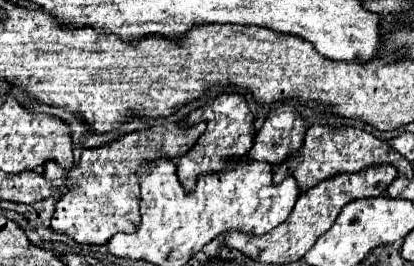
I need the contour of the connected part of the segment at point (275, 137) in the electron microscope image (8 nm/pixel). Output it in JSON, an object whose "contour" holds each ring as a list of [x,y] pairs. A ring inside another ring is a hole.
{"contour":[[[283,104],[267,116],[265,124],[255,134],[247,160],[263,160],[269,164],[283,162],[289,154],[299,152],[305,132],[307,126],[303,116],[289,104]]]}

